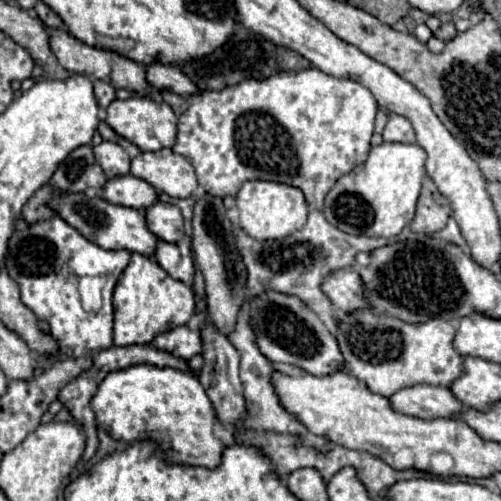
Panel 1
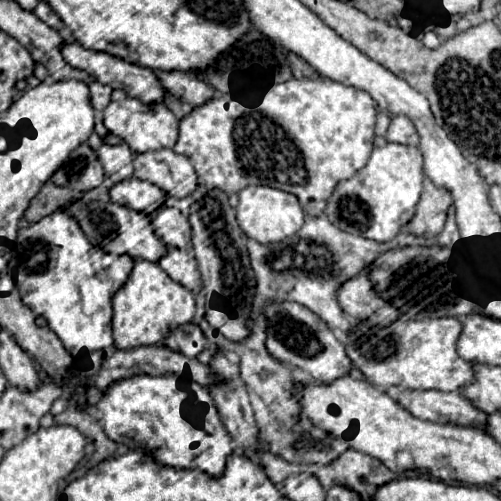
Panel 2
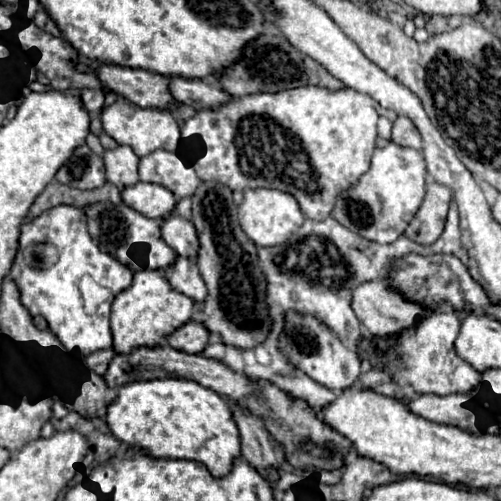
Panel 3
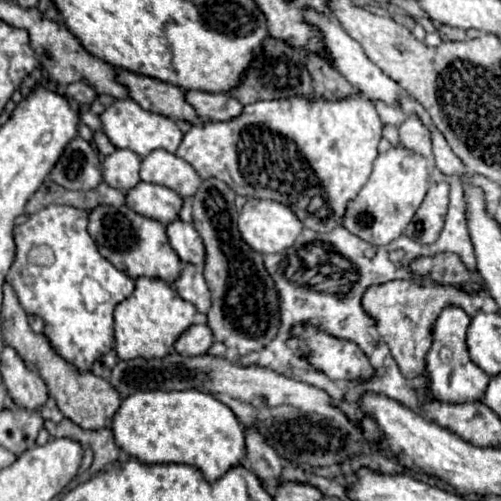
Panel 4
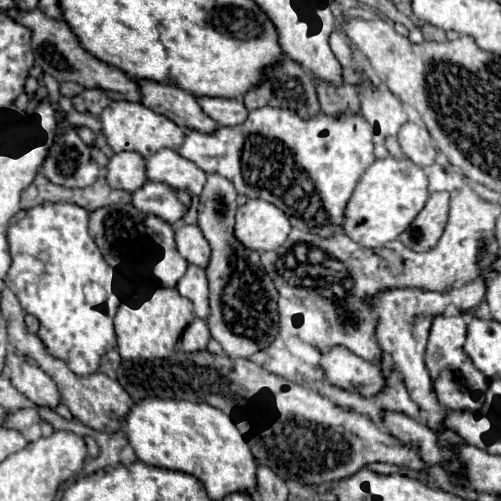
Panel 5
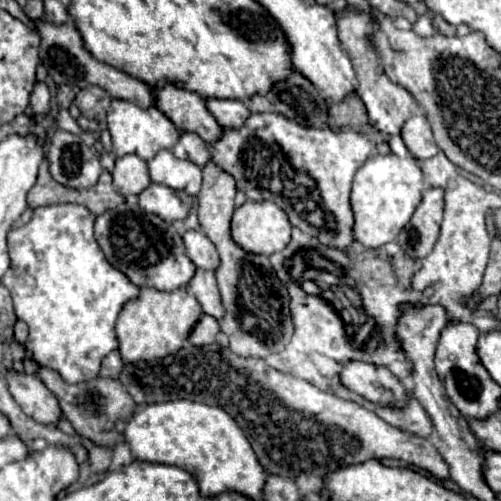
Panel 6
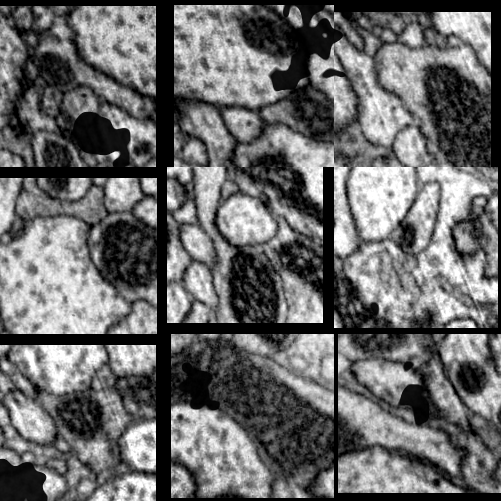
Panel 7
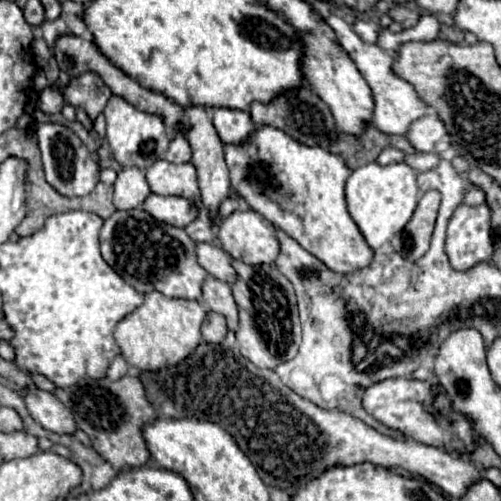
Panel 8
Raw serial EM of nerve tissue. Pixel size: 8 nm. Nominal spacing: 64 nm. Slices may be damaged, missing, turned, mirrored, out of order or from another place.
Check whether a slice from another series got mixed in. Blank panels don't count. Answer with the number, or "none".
none

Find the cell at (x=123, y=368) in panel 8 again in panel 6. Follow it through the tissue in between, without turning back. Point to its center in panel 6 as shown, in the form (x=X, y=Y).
(x=110, y=368)

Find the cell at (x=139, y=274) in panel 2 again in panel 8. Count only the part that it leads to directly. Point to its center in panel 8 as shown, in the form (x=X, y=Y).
(x=164, y=329)

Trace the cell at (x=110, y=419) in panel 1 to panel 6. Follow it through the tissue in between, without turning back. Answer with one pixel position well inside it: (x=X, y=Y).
(x=202, y=438)

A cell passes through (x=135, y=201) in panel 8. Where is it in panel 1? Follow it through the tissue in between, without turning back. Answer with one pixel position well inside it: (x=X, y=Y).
(x=115, y=161)

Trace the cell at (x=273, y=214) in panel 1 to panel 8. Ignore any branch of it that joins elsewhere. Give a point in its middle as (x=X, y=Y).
(x=246, y=236)

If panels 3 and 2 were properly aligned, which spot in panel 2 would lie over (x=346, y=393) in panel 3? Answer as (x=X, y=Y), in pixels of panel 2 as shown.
(x=343, y=388)

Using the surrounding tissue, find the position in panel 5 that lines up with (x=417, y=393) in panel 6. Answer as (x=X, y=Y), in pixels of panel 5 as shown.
(x=411, y=392)

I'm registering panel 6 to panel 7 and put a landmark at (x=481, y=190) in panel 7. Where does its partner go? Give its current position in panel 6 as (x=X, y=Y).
(x=485, y=196)

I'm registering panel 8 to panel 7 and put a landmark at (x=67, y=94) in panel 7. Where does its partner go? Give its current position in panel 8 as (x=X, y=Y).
(x=77, y=88)

